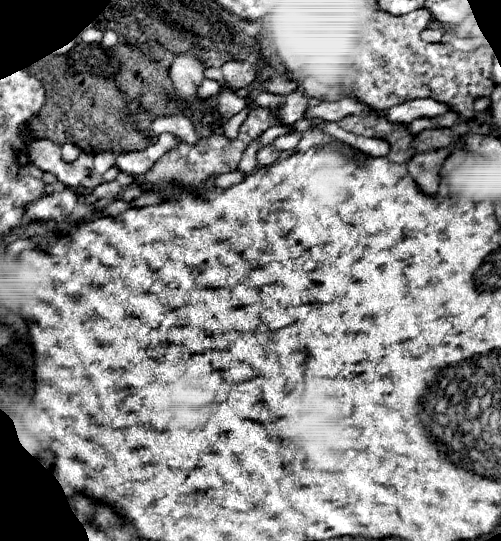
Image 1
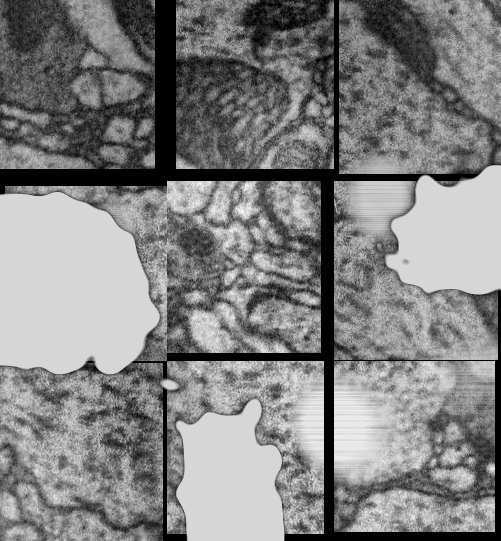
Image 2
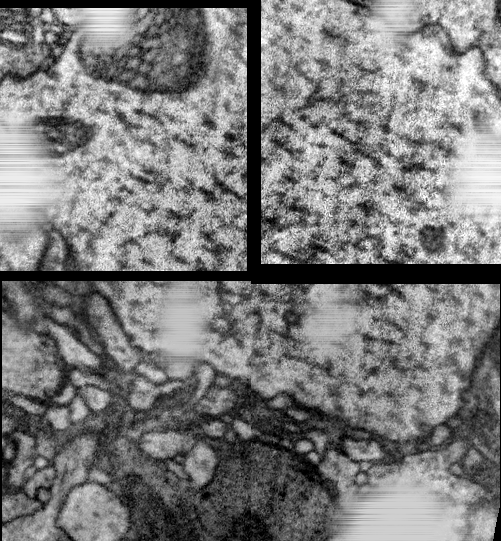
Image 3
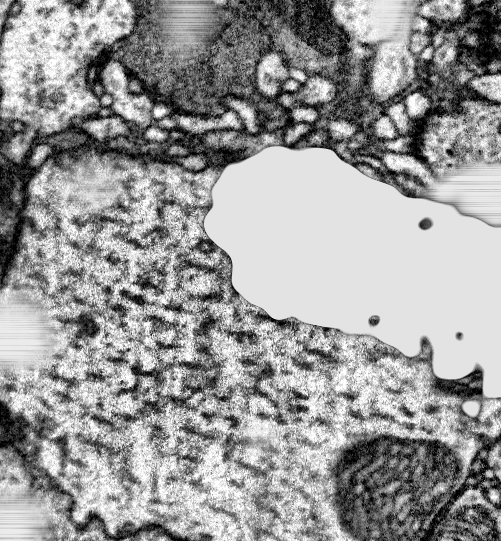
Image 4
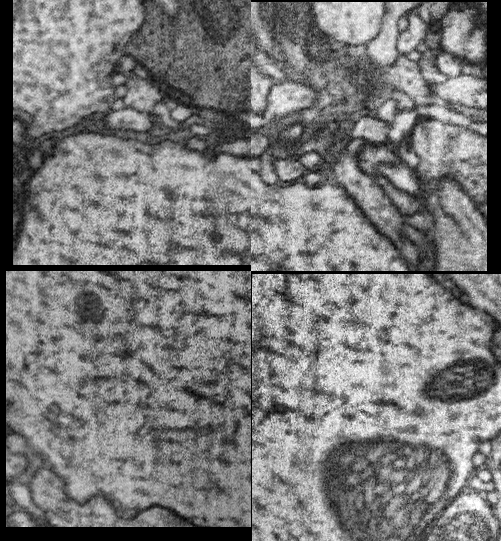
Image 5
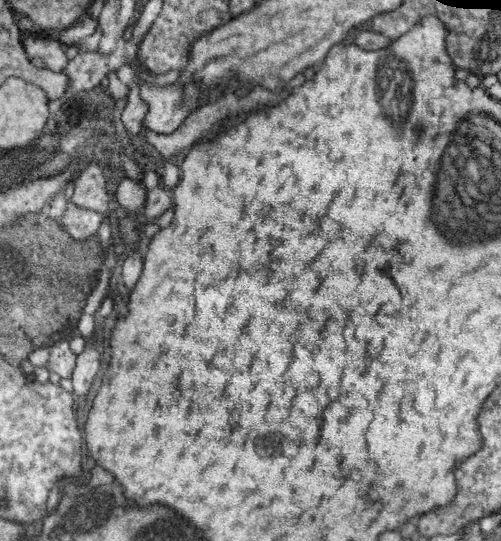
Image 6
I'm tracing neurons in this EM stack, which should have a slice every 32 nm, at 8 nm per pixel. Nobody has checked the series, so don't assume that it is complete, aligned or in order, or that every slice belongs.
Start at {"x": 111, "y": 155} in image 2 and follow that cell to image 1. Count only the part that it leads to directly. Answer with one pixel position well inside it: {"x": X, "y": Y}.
{"x": 266, "y": 156}

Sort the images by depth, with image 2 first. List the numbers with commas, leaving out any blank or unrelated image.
2, 6, 5, 3, 4, 1

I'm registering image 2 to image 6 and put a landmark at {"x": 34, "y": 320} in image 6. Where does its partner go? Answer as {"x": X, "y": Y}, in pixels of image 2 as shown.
{"x": 490, "y": 419}

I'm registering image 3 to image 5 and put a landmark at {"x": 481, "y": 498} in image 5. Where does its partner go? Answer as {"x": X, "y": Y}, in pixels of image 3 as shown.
{"x": 60, "y": 17}

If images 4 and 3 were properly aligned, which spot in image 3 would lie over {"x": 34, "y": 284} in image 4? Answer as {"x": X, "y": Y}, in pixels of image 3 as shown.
{"x": 465, "y": 308}

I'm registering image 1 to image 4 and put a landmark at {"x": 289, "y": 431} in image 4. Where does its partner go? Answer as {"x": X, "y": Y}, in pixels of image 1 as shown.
{"x": 353, "y": 400}

